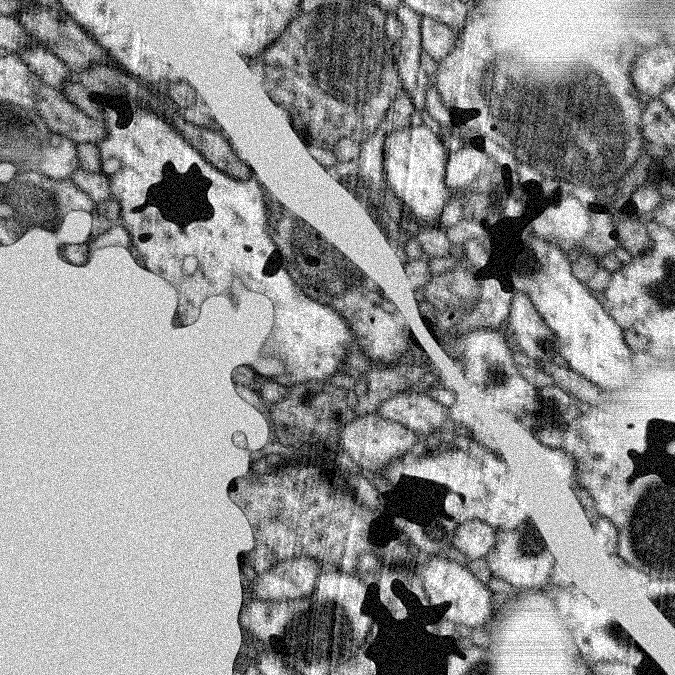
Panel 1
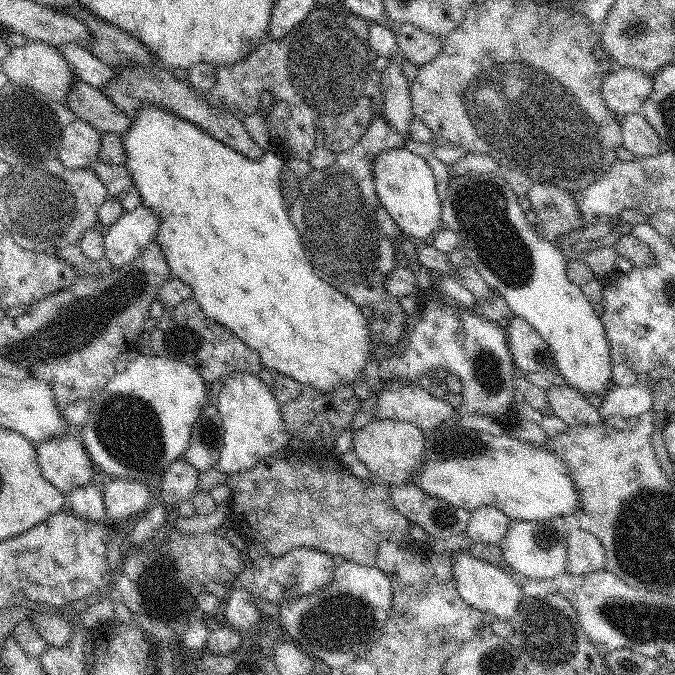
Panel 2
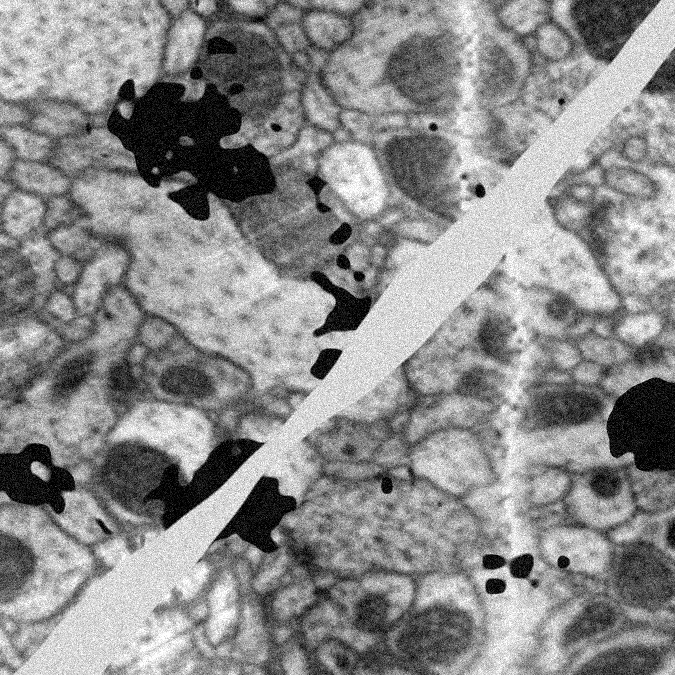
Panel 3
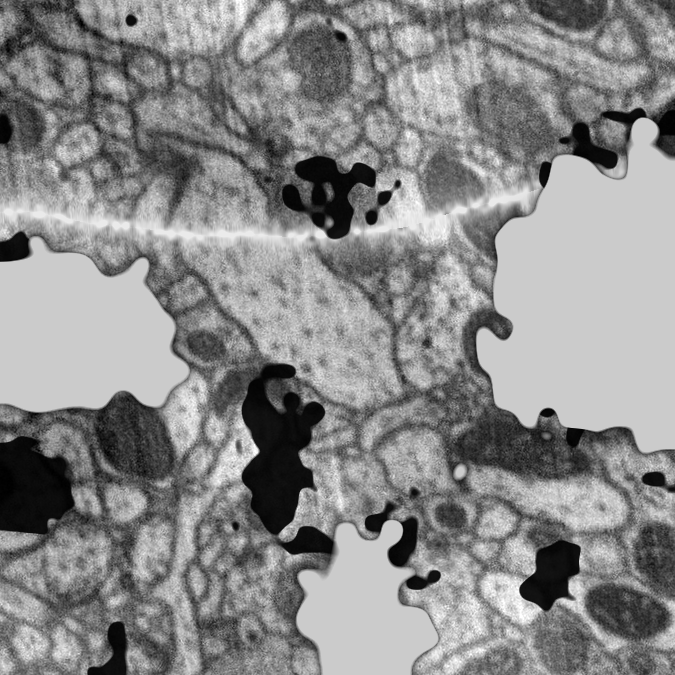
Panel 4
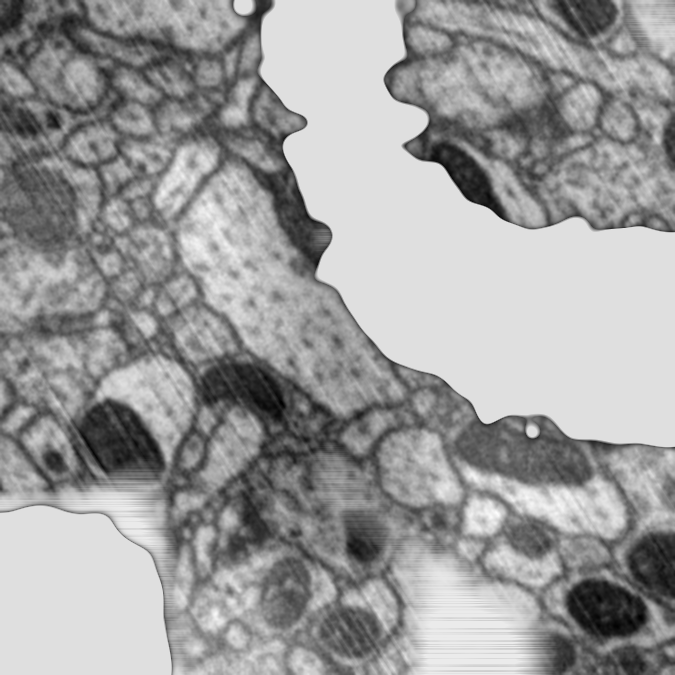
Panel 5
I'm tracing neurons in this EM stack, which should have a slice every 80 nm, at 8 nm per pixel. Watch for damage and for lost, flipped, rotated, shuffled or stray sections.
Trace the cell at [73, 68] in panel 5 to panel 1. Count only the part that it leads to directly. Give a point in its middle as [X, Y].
[7, 79]

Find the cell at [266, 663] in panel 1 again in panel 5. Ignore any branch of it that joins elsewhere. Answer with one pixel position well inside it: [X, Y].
[309, 667]

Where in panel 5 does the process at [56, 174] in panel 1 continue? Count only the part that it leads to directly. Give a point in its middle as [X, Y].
[93, 145]

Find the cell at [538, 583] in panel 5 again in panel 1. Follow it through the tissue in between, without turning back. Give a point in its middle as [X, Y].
[526, 557]

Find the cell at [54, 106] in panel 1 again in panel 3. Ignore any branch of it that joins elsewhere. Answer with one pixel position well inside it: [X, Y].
[41, 179]

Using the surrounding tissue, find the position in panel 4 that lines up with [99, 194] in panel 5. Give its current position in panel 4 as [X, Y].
[89, 196]

